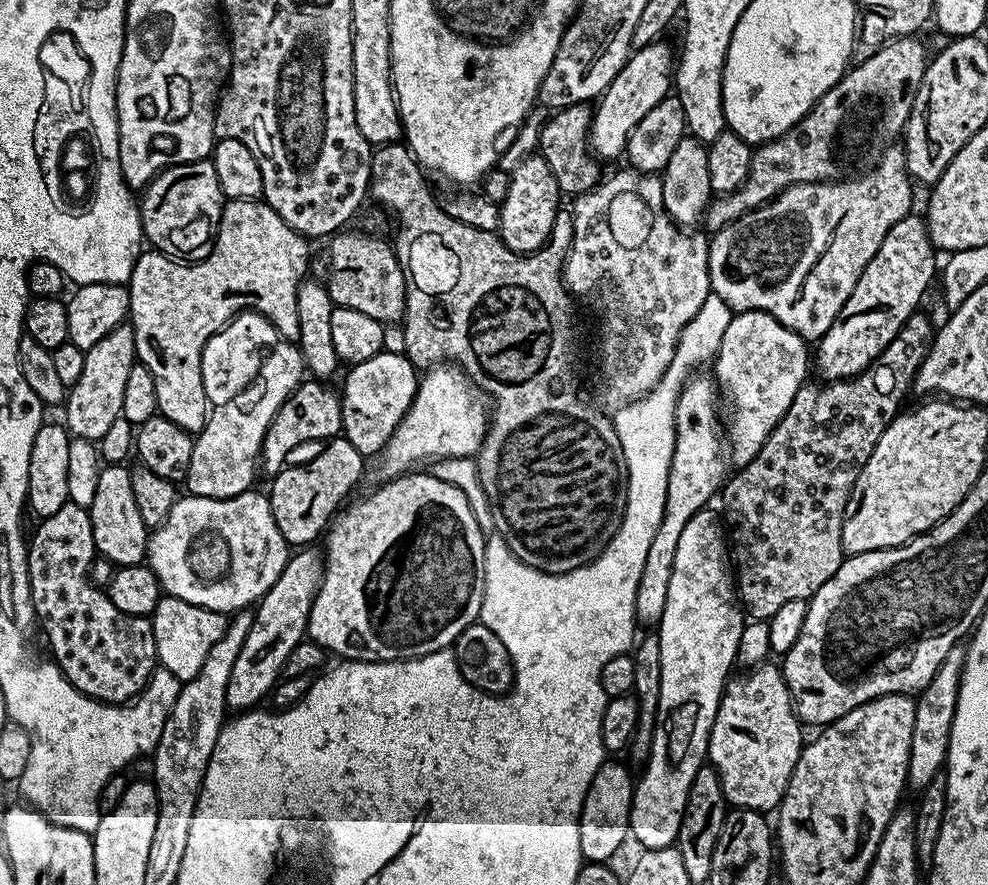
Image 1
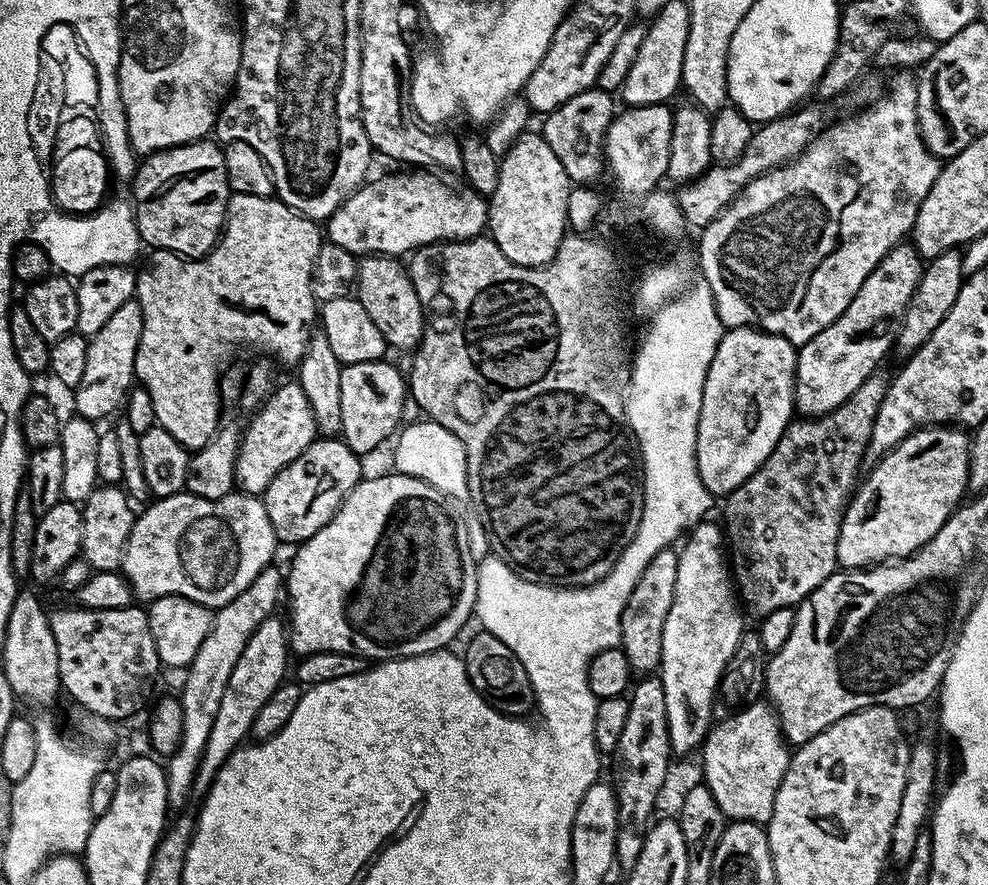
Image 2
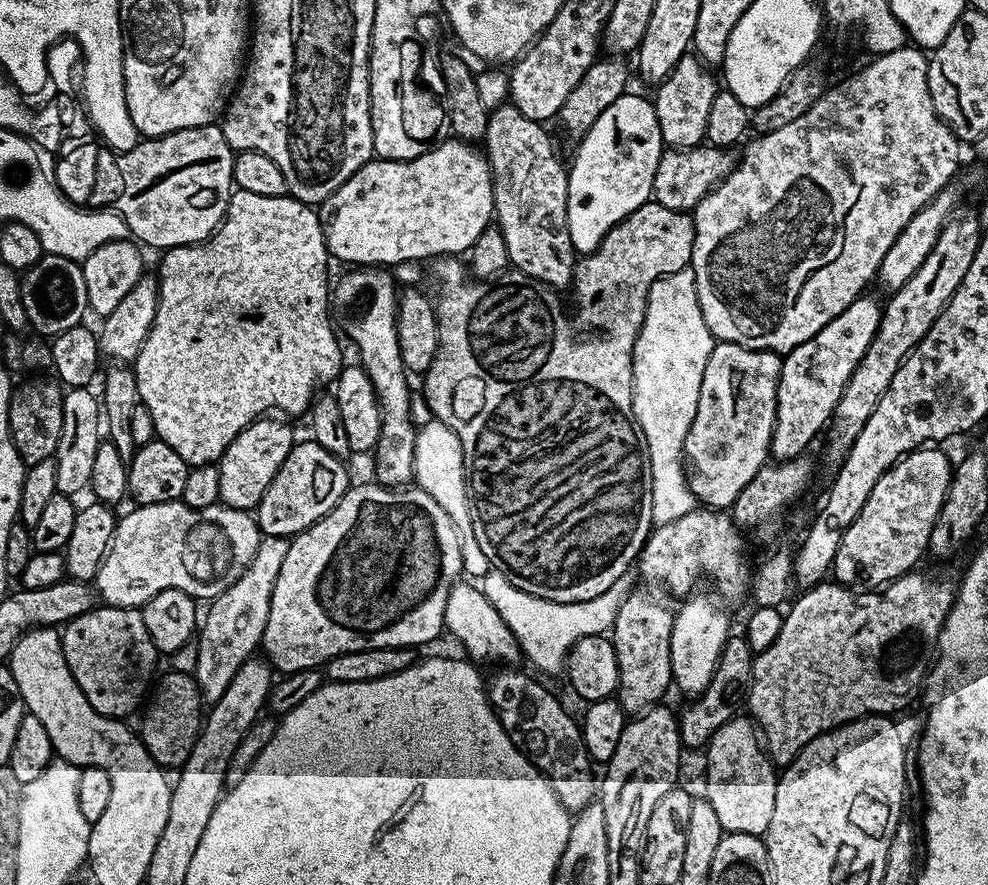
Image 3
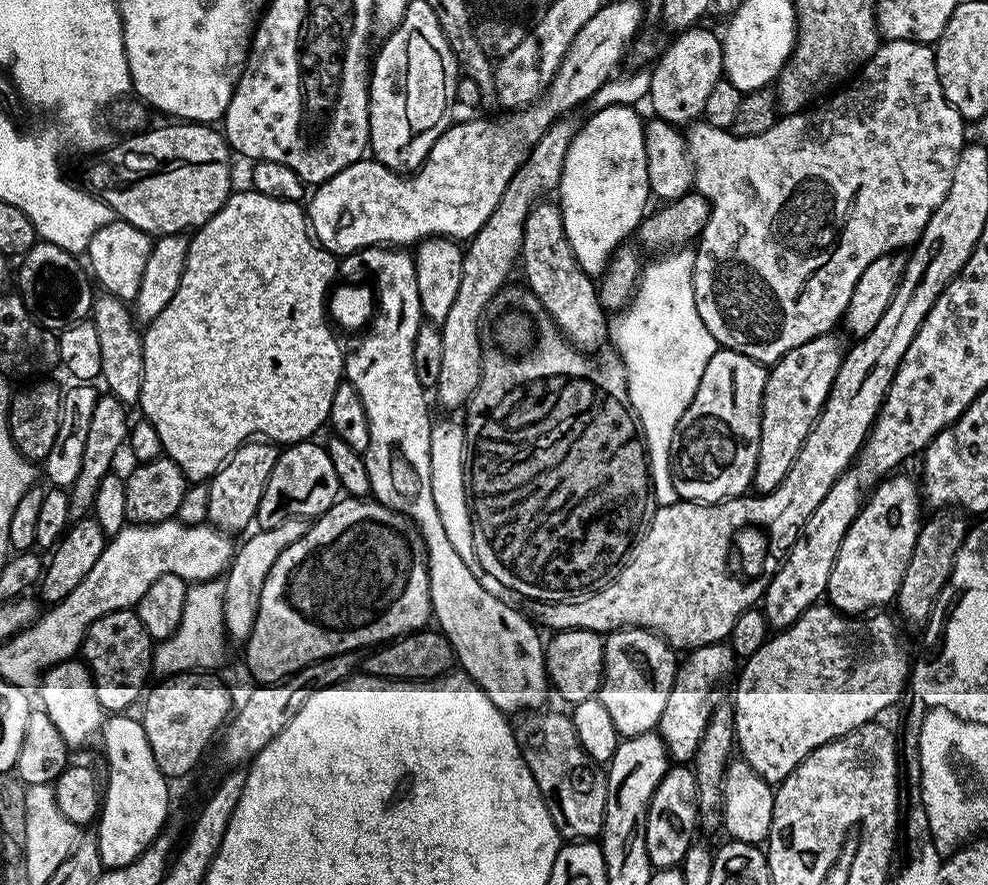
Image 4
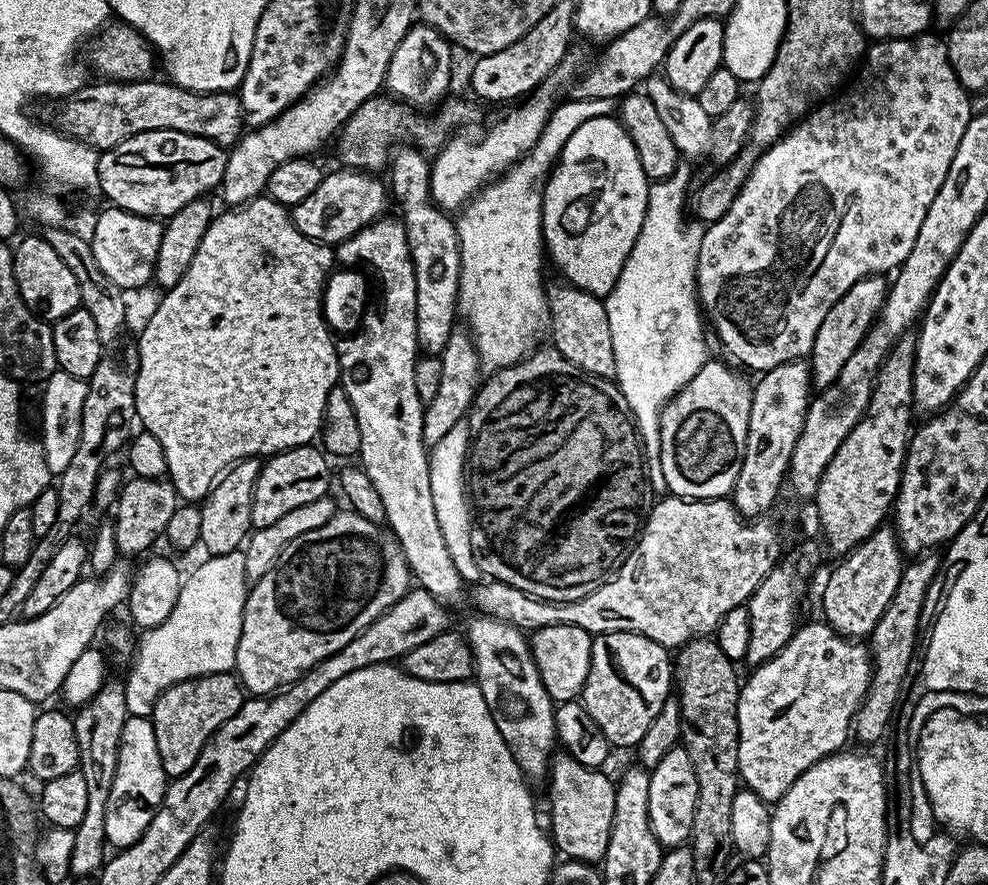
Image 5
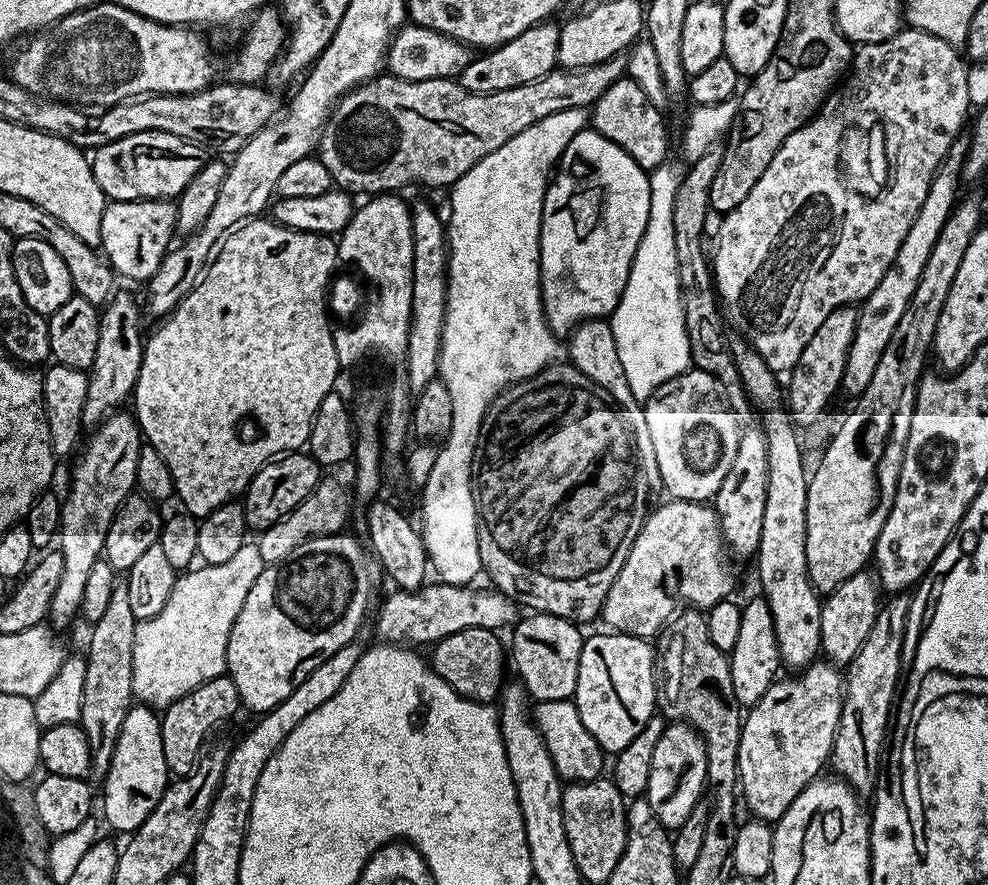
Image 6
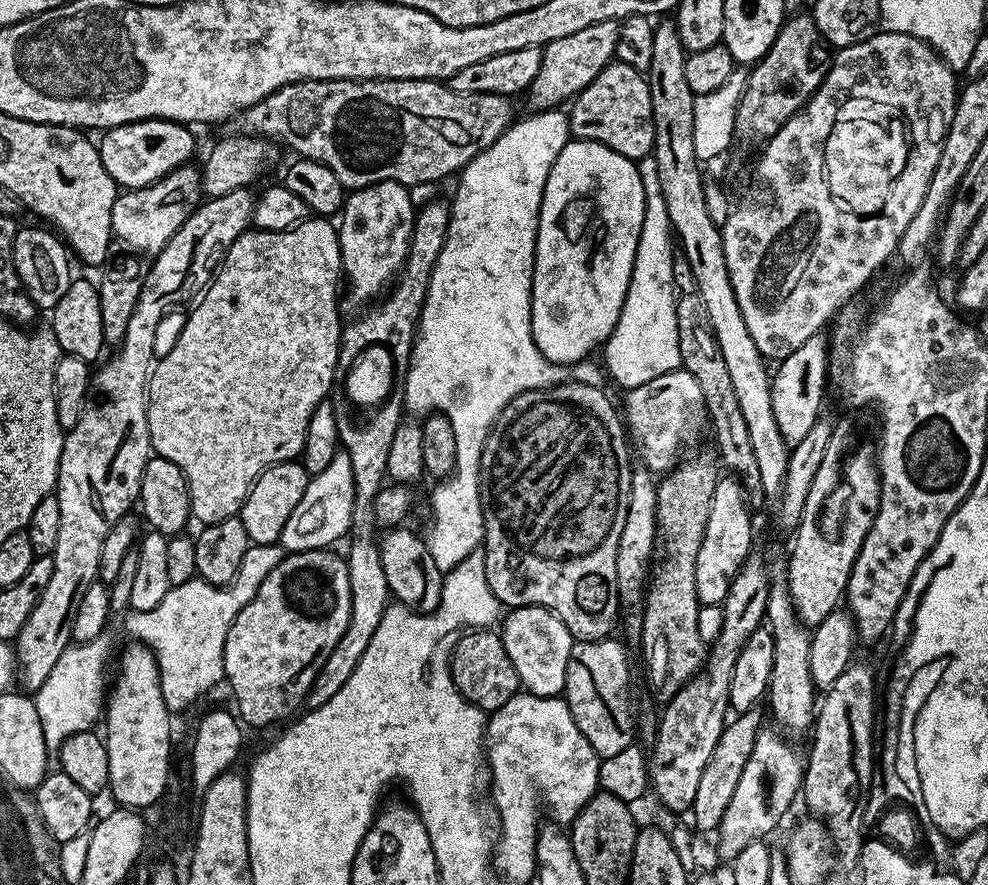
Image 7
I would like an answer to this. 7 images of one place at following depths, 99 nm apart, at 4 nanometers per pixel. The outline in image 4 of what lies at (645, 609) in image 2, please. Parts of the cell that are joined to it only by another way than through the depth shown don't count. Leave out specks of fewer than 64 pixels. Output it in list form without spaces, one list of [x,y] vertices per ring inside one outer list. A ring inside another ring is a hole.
[[[621,628],[618,632],[607,633],[604,642],[604,681],[600,683],[598,699],[606,706],[616,732],[622,738],[637,736],[643,732],[653,731],[662,718],[662,709],[666,706],[666,697],[674,686],[678,667],[677,653],[668,643],[646,628]]]

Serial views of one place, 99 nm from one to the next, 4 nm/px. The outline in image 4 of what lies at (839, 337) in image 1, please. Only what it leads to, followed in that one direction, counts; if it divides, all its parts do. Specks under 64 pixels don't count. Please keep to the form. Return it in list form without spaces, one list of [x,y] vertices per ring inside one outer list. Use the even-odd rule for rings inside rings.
[[[825,334],[794,346],[784,357],[771,365],[766,378],[766,390],[762,398],[762,418],[760,419],[760,441],[756,469],[752,475],[752,488],[757,493],[773,492],[786,478],[806,434],[812,432],[816,419],[820,417],[822,406],[834,386],[838,366],[842,366],[846,344],[836,334]]]

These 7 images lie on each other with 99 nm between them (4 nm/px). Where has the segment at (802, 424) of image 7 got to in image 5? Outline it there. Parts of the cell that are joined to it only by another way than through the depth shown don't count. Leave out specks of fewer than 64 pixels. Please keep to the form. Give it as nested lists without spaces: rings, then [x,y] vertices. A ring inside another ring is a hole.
[[[883,275],[867,276],[854,282],[854,286],[850,286],[850,290],[846,290],[846,294],[842,294],[842,298],[838,298],[838,302],[830,306],[826,318],[822,318],[822,326],[818,326],[818,334],[810,353],[812,382],[817,389],[830,386],[834,378],[838,378],[842,366],[846,366],[850,354],[858,350],[869,328],[877,323],[884,299],[888,297],[889,287],[889,281]]]

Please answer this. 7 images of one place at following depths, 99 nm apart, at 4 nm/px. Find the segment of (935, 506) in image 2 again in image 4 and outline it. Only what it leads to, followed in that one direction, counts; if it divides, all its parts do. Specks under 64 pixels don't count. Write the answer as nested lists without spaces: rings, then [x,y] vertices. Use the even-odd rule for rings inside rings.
[[[892,474],[871,489],[863,508],[854,518],[846,538],[836,555],[834,570],[830,570],[827,603],[838,612],[853,618],[880,610],[883,604],[891,605],[898,586],[906,574],[914,542],[920,533],[922,492],[908,476]]]

